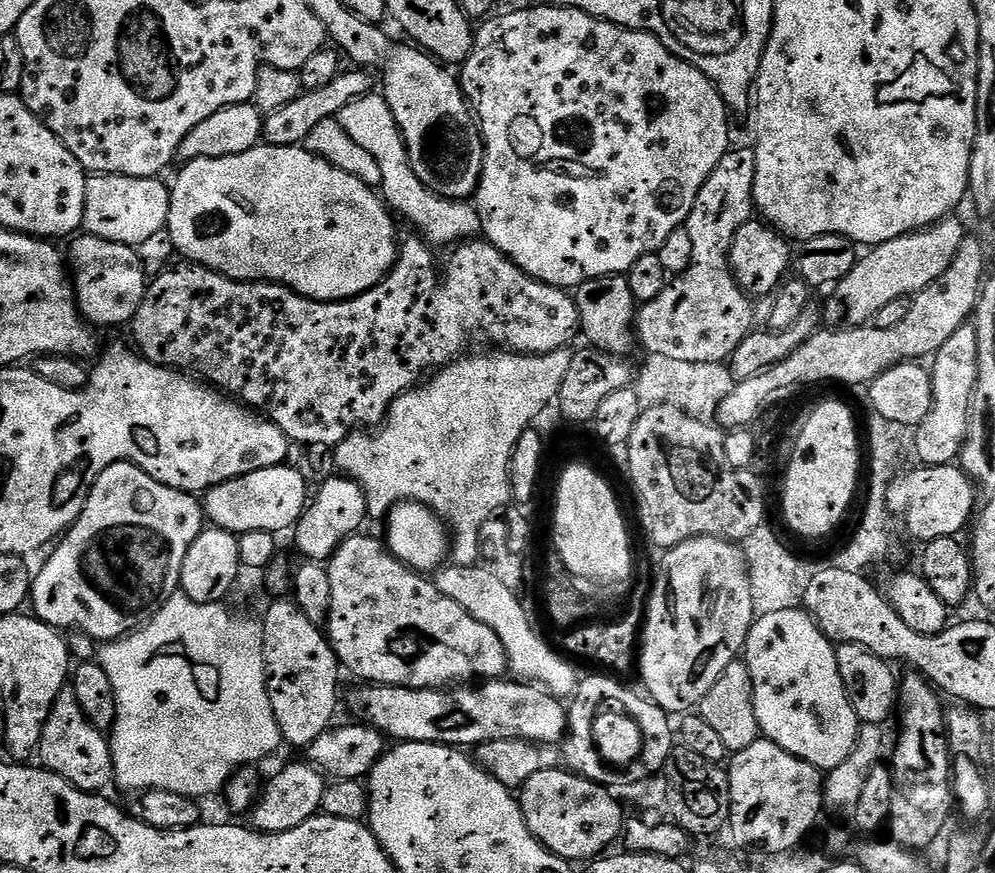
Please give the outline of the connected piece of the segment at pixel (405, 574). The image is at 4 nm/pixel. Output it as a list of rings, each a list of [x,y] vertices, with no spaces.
[[[357,534],[346,538],[326,561],[326,567],[330,574],[330,614],[326,625],[326,635],[341,665],[347,671],[349,668],[360,679],[357,681],[367,682],[372,686],[387,684],[390,688],[448,688],[449,686],[463,685],[465,682],[499,680],[509,671],[506,646],[502,646],[502,638],[498,638],[498,634],[494,634],[494,630],[490,630],[490,626],[478,622],[478,618],[474,618],[465,608],[458,606],[458,602],[454,602],[454,598],[446,598],[446,594],[439,592],[435,583],[427,575],[406,567],[389,550],[383,539],[375,540],[372,536],[364,535]]]

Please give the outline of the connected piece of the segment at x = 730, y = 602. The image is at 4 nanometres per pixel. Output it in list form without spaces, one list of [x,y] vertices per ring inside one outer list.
[[[699,536],[698,538],[690,538],[663,553],[664,576],[657,575],[650,588],[642,639],[638,644],[638,669],[640,668],[640,676],[644,679],[645,689],[643,688],[643,691],[650,697],[652,703],[657,704],[659,708],[669,714],[691,713],[702,702],[702,698],[706,698],[706,694],[710,694],[710,686],[714,686],[714,682],[718,682],[718,677],[723,670],[726,670],[726,666],[743,653],[746,638],[749,636],[749,630],[752,629],[752,624],[758,613],[754,610],[754,598],[750,590],[750,578],[748,577],[750,564],[747,559],[744,561],[744,552],[740,548],[743,547],[739,543],[723,540],[720,536]]]

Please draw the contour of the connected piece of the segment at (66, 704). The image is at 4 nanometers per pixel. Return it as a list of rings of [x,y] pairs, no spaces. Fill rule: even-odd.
[[[71,690],[58,694],[50,710],[50,718],[46,718],[46,730],[42,730],[38,749],[39,756],[39,763],[43,767],[66,778],[66,782],[84,792],[100,794],[105,791],[104,787],[108,783],[110,785],[113,783],[112,745],[109,737],[89,722],[82,706],[78,706],[78,698]]]

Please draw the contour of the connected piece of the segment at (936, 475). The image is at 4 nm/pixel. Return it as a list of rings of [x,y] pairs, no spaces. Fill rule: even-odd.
[[[955,463],[942,466],[916,466],[905,480],[896,478],[890,484],[888,511],[893,517],[904,516],[904,524],[908,527],[909,534],[914,539],[920,540],[919,542],[947,536],[959,537],[960,531],[964,527],[965,529],[969,527],[977,511],[976,496],[978,497],[976,485],[972,483],[964,469]]]

